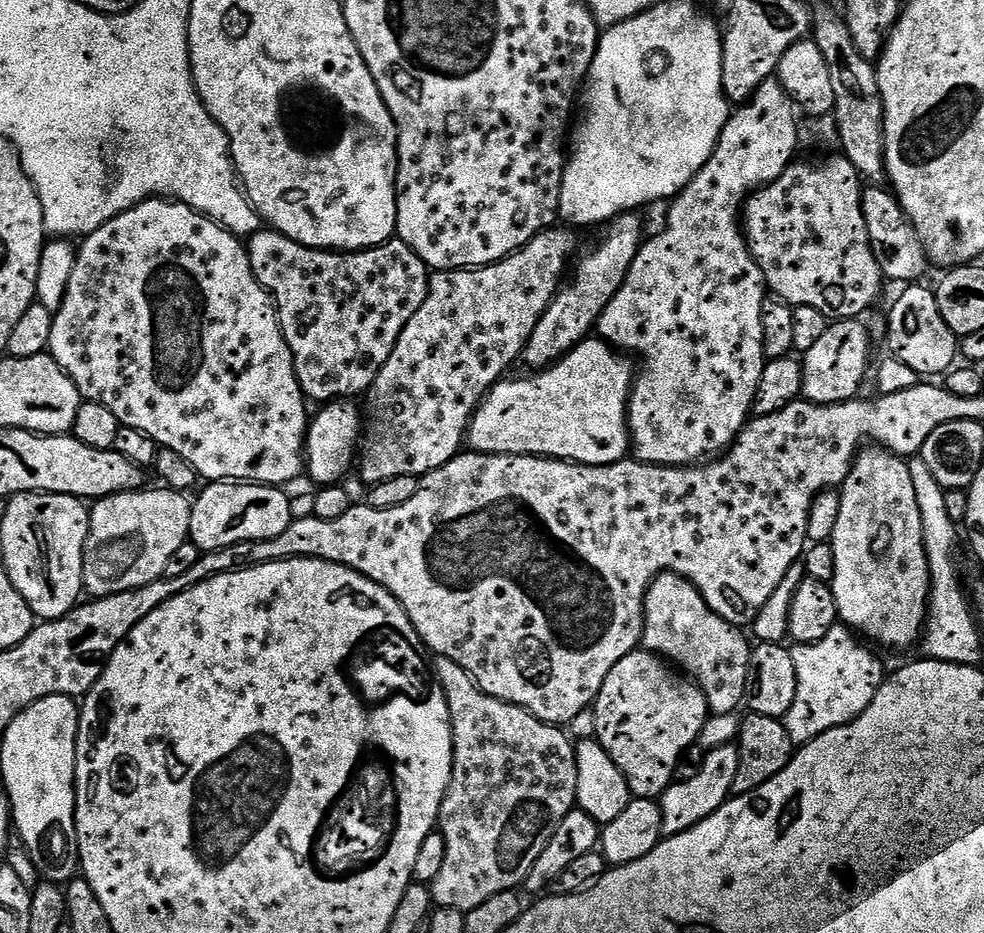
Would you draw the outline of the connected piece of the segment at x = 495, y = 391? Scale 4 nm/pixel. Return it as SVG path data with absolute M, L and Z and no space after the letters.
M599 338L586 339L551 368L528 374L525 380L505 378L494 385L468 425L467 447L491 456L546 456L574 464L616 464L630 452L628 396L633 379L634 364L627 355Z

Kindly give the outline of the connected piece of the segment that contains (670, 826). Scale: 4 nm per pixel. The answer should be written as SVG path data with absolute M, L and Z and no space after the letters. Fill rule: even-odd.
M735 743L718 746L707 753L704 765L689 780L677 779L669 784L658 803L662 810L665 837L677 836L710 818L732 796L734 777L738 774L738 747ZM680 780L680 781L679 781Z

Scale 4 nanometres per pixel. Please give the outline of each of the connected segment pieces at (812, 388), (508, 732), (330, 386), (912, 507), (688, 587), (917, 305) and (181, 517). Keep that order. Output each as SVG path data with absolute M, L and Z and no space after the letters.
M863 319L838 320L829 323L826 334L808 352L803 353L804 378L802 396L809 404L845 404L861 395L864 375L869 375L868 344L870 336Z
M433 655L430 663L436 682L444 691L444 697L450 710L450 722L452 723L452 777L440 807L440 819L438 821L438 831L444 835L446 842L446 859L442 861L442 871L438 873L438 878L434 878L430 891L433 901L439 907L453 908L465 913L474 910L474 906L482 906L482 902L486 902L486 898L494 898L494 894L519 889L530 874L534 862L538 862L538 854L542 854L542 850L546 850L546 842L550 842L550 838L554 838L554 830L558 830L562 818L566 818L566 814L570 814L577 807L578 762L576 761L576 744L573 743L569 733L563 727L542 722L525 708L519 708L517 704L507 704L483 692L472 681L470 674L466 674L466 670L462 670L462 666L458 666L458 662L450 662L450 658L445 656Z
M261 230L247 237L246 247L252 273L276 306L276 317L280 320L280 329L305 397L319 402L363 397L378 378L386 358L390 358L406 322L410 322L426 298L430 279L428 265L399 238L390 239L376 248L338 252L307 248L278 231Z
M879 446L865 447L853 460L850 474L844 480L838 495L840 495L840 509L837 510L836 521L832 524L830 543L834 550L834 578L831 585L839 623L847 625L852 632L859 634L861 637L869 636L874 643L881 644L884 648L908 648L915 640L917 643L921 639L930 611L930 593L932 591L932 575L930 574L928 555L924 545L922 514L918 510L918 498L914 494L914 482L910 478L908 460L905 457L896 456L893 452L889 452L887 448Z
M663 572L652 581L648 588L644 599L643 647L649 652L656 653L669 665L675 666L692 683L698 685L708 703L709 713L717 716L733 714L737 711L736 707L744 704L746 674L750 674L753 645L748 644L749 637L747 635L744 637L740 632L743 631L737 625L726 622L726 618L722 618L718 614L714 614L714 610L710 610L710 606L702 598L702 594L689 580L684 580L673 572Z
M916 282L905 287L905 292L886 312L887 351L898 358L898 362L910 366L910 370L917 372L921 378L940 378L951 372L957 363L958 337L954 330L950 330L950 326L946 326L942 313L938 311L935 291L931 287L923 288L922 285Z
M155 487L104 496L91 505L84 547L84 592L89 597L113 596L154 583L164 576L174 550L189 543L192 500L183 492Z

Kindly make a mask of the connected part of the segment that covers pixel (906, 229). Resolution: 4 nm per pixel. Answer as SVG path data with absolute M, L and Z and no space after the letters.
M868 186L861 191L863 218L870 236L874 260L878 262L880 272L889 281L896 280L902 282L901 284L919 281L930 262L921 246L921 240L917 238L917 232L902 210L899 200L893 193L886 190L885 192L880 189L880 186Z

